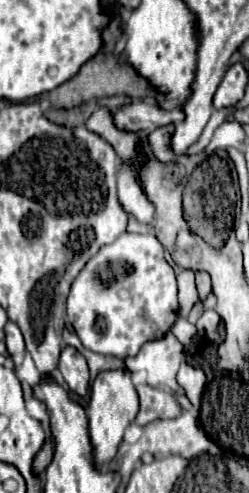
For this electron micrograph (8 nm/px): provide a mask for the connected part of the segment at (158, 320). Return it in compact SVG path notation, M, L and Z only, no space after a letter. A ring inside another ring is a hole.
M122 233L112 245L102 247L72 283L68 295L68 321L72 323L82 345L90 351L132 357L146 341L164 337L178 315L178 285L174 269L164 259L164 247L156 235ZM112 263L126 263L130 273L116 279L102 279L100 271Z

